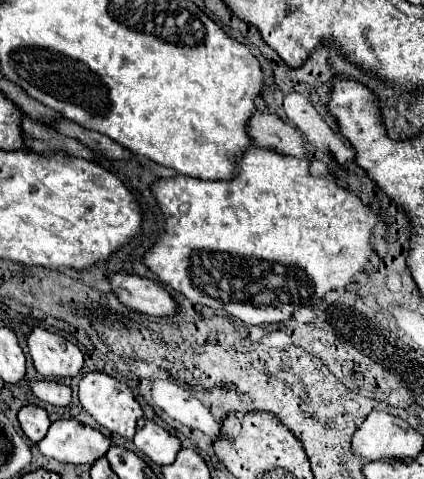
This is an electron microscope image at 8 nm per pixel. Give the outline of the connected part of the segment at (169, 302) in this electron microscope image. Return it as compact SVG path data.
M114 273L110 277L110 285L114 287L118 299L134 311L154 317L170 317L178 313L178 305L172 295L150 279L128 273Z

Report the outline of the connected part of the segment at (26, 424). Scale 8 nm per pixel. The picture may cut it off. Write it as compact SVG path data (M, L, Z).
M26 405L18 411L18 421L20 421L20 427L22 431L26 433L26 437L32 441L32 443L38 443L48 427L50 427L50 419L46 415L46 411L38 405Z

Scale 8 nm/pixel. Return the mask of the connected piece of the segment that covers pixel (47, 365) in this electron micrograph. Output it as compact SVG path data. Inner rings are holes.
M40 327L30 331L28 349L36 371L44 377L76 377L84 363L82 351L74 343L66 341L64 349L64 339L60 335Z

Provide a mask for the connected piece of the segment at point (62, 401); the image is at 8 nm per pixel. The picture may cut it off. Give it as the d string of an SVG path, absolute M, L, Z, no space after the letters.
M34 381L30 383L30 391L34 397L38 397L44 403L50 403L54 407L66 407L72 401L72 389L68 385L56 383L56 381Z

